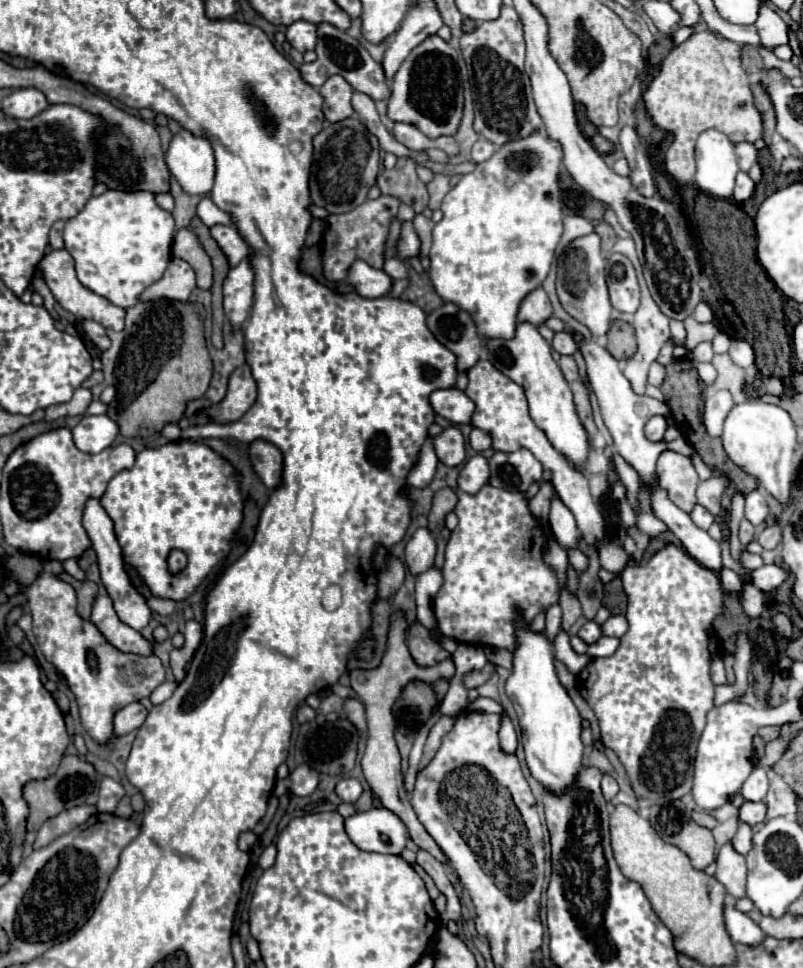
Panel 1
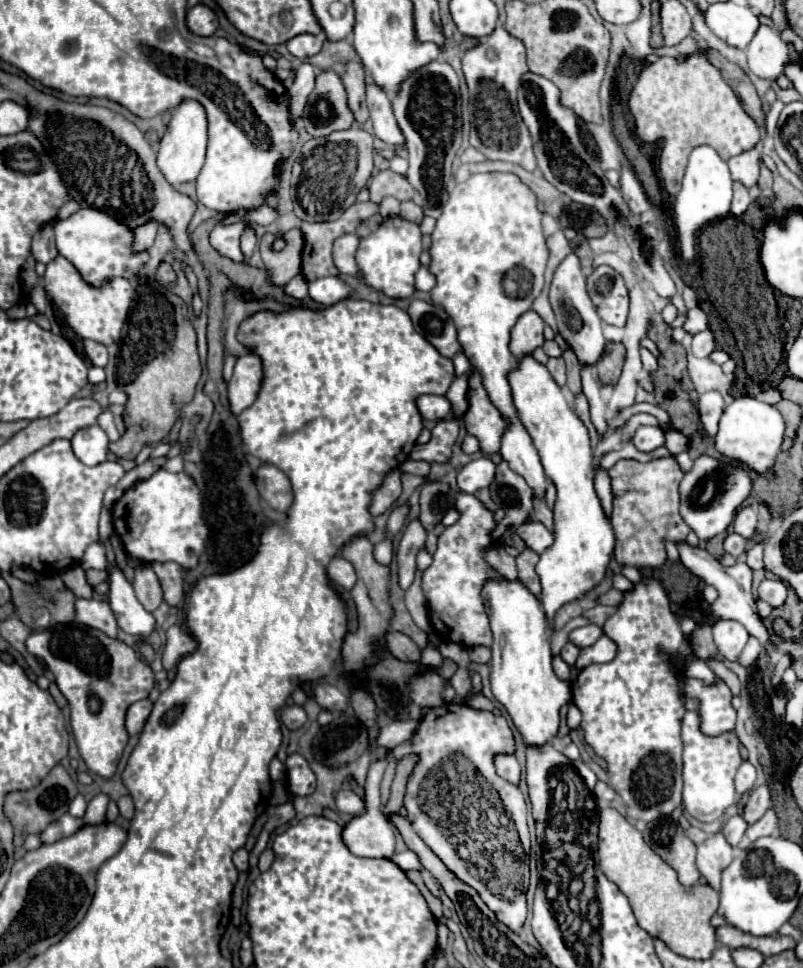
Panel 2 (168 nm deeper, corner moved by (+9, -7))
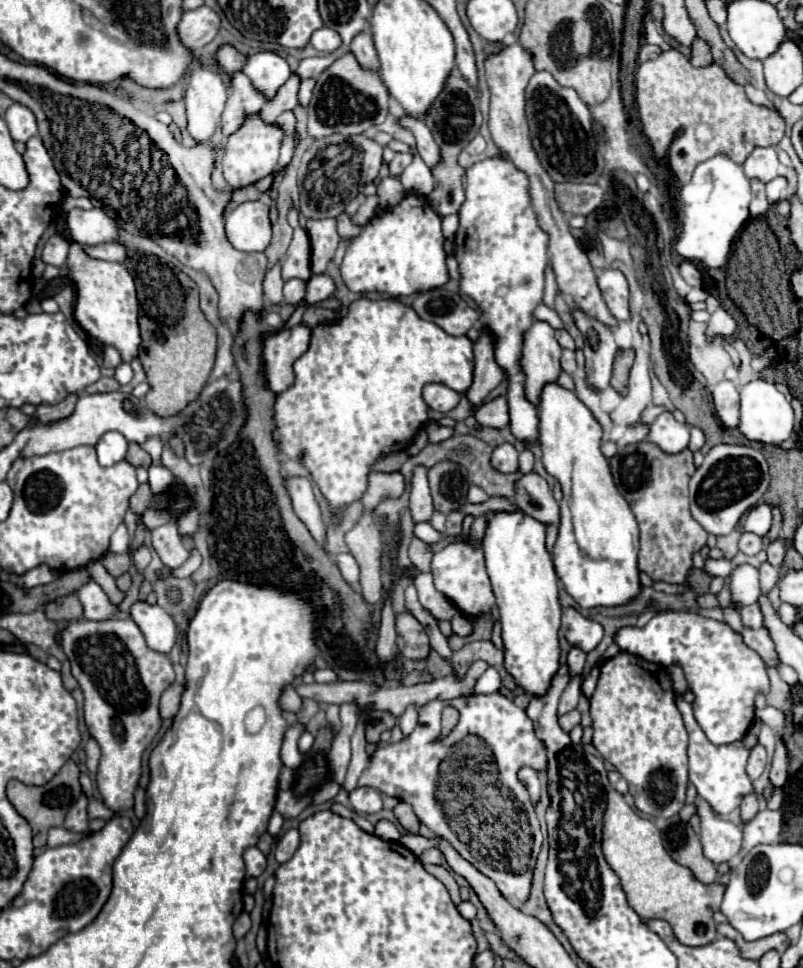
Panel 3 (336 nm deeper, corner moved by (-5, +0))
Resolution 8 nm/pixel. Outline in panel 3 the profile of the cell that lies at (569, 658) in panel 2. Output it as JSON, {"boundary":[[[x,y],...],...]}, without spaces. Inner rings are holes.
{"boundary":[[[572,647],[572,651],[568,653],[568,665],[570,665],[572,675],[582,673],[582,669],[586,665],[586,653],[580,647]]]}

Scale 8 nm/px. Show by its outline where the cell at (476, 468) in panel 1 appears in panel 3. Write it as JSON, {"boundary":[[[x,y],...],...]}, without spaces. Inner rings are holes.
{"boundary":[[[510,443],[498,445],[492,453],[490,463],[500,473],[516,473],[516,469],[518,469],[518,451]]]}

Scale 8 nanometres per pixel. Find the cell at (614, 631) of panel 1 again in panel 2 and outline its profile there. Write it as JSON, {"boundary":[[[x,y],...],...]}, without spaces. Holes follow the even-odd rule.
{"boundary":[[[588,624],[588,626],[572,630],[570,636],[568,636],[568,640],[572,644],[576,644],[578,648],[586,648],[586,646],[592,646],[600,636],[602,636],[602,628],[594,626],[594,624]]]}

